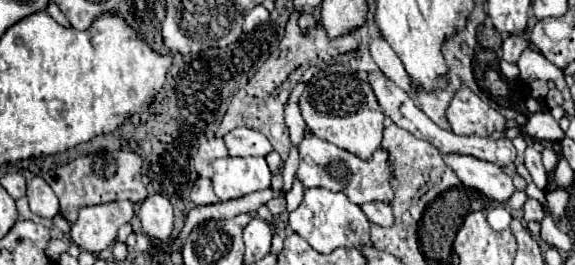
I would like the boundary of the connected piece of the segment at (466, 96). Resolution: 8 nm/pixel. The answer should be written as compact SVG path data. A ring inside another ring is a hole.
M461 88L447 108L451 130L461 136L491 136L505 130L505 118L469 88Z

